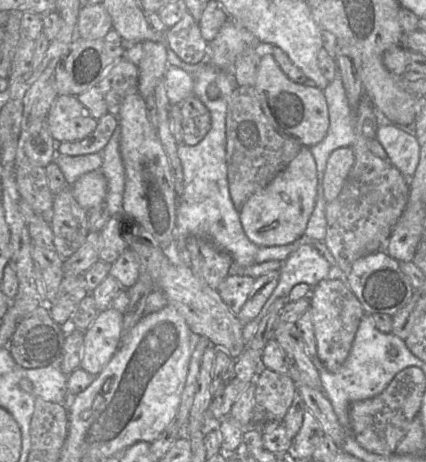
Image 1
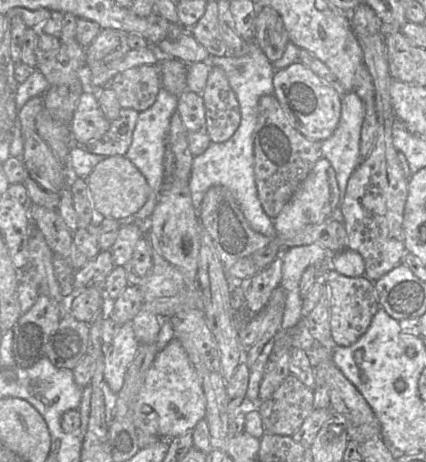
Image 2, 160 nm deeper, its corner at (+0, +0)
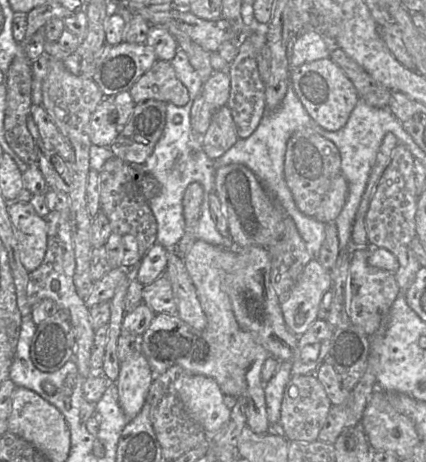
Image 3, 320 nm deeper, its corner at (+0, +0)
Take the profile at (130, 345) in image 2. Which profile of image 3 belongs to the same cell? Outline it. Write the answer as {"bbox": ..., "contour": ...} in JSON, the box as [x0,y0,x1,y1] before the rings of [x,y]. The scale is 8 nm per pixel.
{"bbox":[115,353,154,420],"contour":[[[142,353],[121,361],[115,384],[120,406],[128,420],[137,416],[143,408],[154,376]]]}

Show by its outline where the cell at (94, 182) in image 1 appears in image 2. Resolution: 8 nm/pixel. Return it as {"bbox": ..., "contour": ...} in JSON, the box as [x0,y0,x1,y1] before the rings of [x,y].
{"bbox":[86,155,150,220],"contour":[[[125,155],[105,158],[95,166],[86,178],[86,182],[93,199],[95,211],[103,218],[132,220],[150,196],[146,178]]]}

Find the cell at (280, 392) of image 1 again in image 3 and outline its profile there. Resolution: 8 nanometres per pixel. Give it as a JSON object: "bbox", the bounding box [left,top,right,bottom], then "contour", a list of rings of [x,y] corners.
{"bbox":[279,373,333,442],"contour":[[[314,373],[293,376],[285,386],[281,403],[279,432],[289,441],[314,442],[333,404]]]}

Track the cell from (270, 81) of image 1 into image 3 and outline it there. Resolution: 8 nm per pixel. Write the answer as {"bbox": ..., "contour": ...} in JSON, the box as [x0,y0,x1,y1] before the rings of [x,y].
{"bbox":[290,59,360,131],"contour":[[[320,59],[291,68],[290,88],[311,118],[327,131],[337,131],[348,121],[360,97],[345,72],[332,60]]]}

